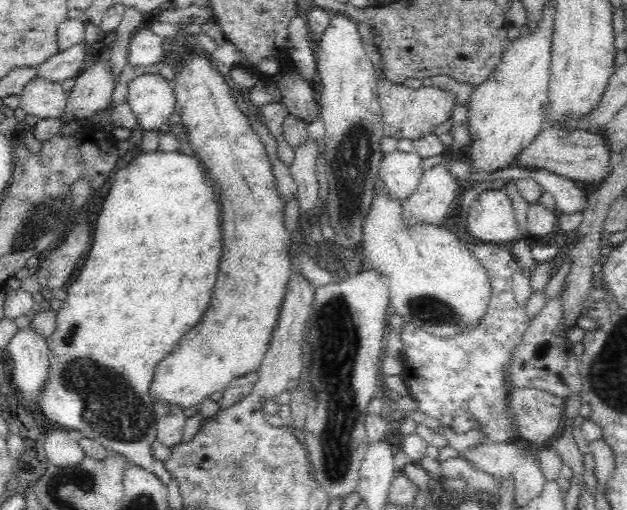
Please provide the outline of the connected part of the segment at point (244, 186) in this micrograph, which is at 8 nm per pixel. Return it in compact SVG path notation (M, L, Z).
M200 49L197 52L178 50L174 62L176 61L182 61L184 67L175 82L175 108L180 108L181 121L187 126L190 145L195 155L203 161L203 165L209 169L211 179L215 181L215 191L221 199L221 220L225 234L223 258L211 306L205 312L203 320L185 334L185 338L173 348L173 352L158 362L148 388L154 404L164 402L185 409L202 403L215 391L225 390L234 378L255 369L259 370L290 279L291 259L287 248L291 235L283 225L284 208L273 186L271 158L259 136L251 129L247 117L235 105L226 80L213 69L209 55Z

